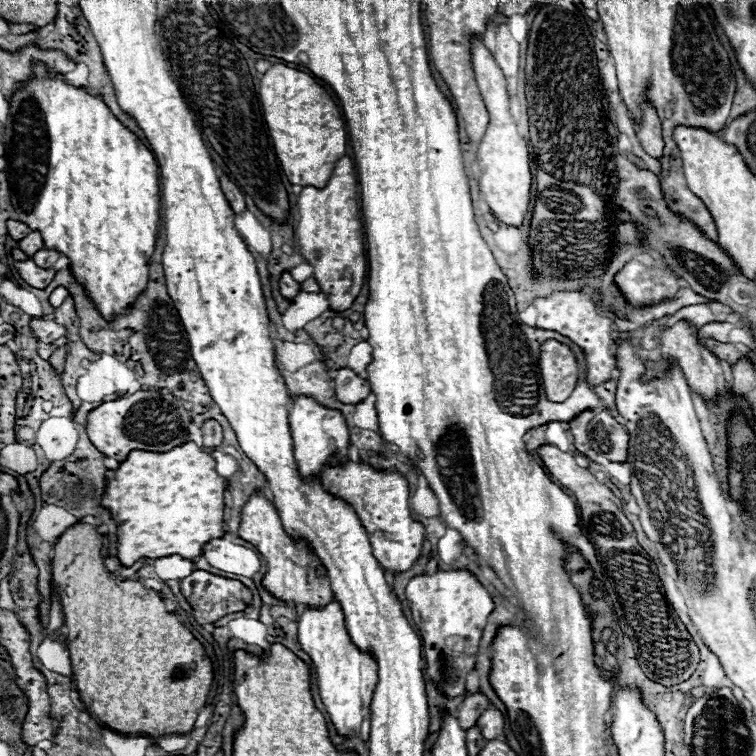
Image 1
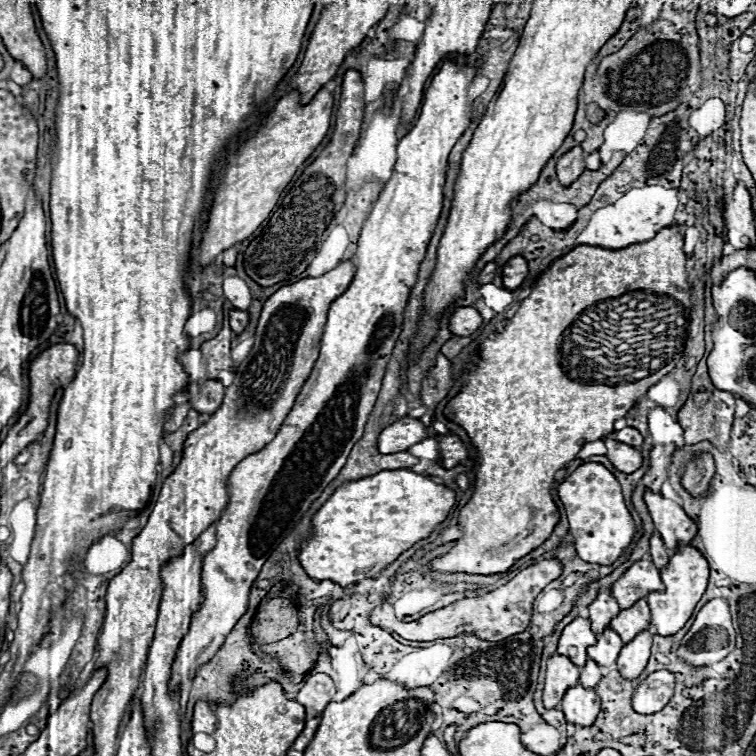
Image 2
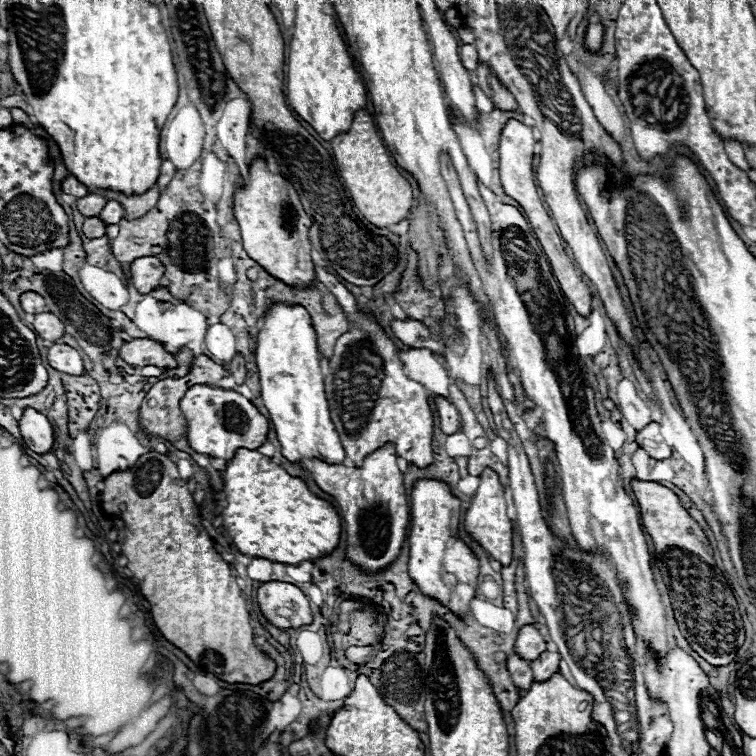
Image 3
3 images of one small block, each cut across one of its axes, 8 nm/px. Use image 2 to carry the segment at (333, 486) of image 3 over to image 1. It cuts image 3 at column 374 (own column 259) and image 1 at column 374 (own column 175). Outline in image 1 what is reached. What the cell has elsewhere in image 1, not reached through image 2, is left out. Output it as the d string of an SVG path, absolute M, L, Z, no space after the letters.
M332 600L326 608L306 608L298 618L298 642L300 648L310 656L314 664L318 694L322 704L326 706L328 718L336 730L336 734L344 738L352 738L360 732L360 726L370 712L372 694L376 688L376 662L372 654L360 652L346 632L344 614L336 600Z

